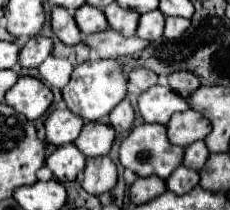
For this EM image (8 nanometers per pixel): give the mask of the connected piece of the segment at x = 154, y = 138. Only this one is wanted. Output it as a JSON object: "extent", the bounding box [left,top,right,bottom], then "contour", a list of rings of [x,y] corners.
{"extent":[120,123,184,179],"contour":[[[142,123],[130,131],[130,135],[120,145],[120,163],[126,169],[132,169],[140,177],[158,175],[162,179],[168,179],[168,175],[182,165],[184,149],[172,145],[166,135],[166,127],[158,123]]]}

